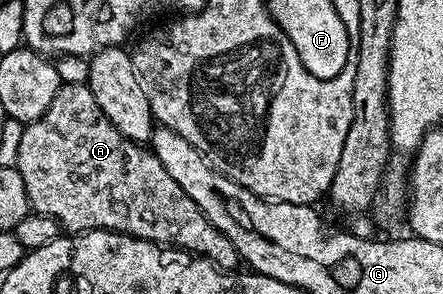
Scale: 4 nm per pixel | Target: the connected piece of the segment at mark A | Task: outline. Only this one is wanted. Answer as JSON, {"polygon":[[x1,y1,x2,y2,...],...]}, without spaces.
{"polygon":[[89,83,63,84,42,117,23,127,16,167,24,178,31,209,58,221,67,233,122,232,193,252,223,270,239,267,236,246,208,222,200,206,180,190,149,147,124,138,104,118]]}

